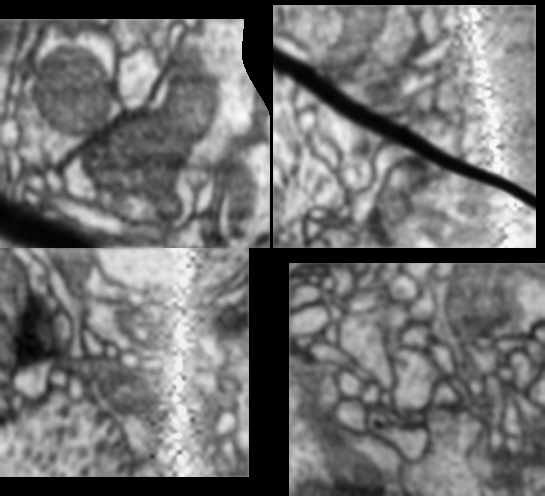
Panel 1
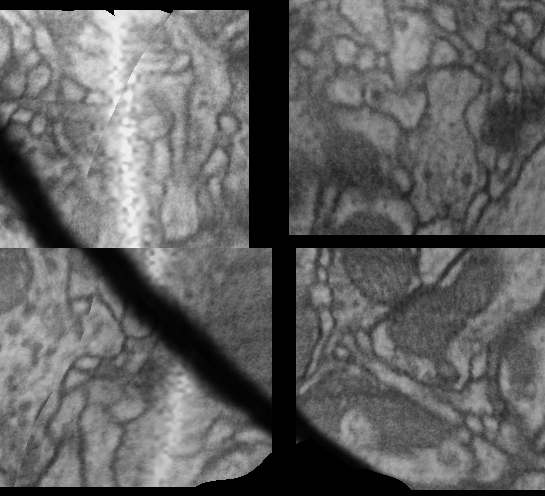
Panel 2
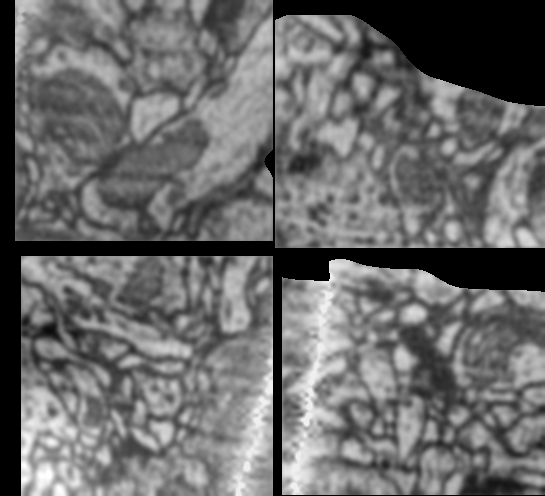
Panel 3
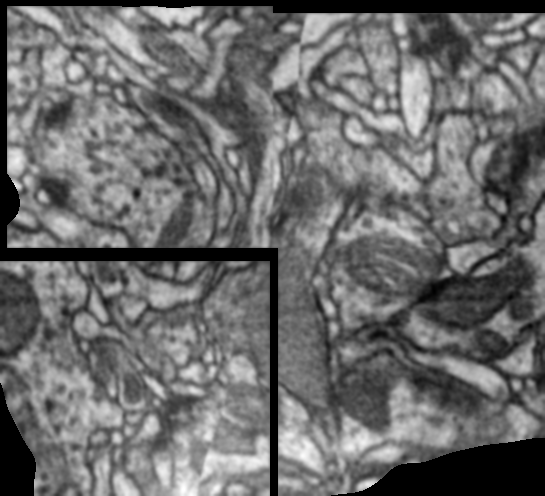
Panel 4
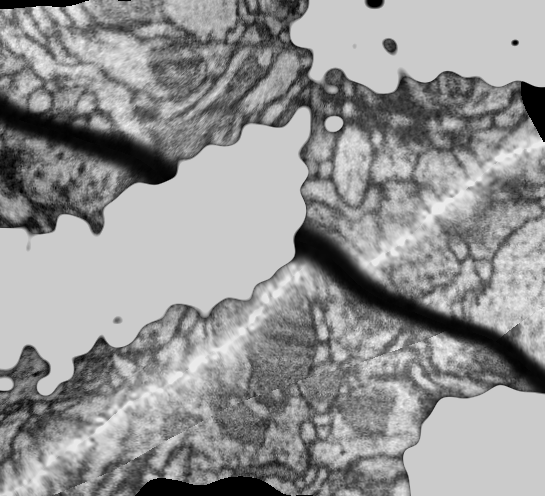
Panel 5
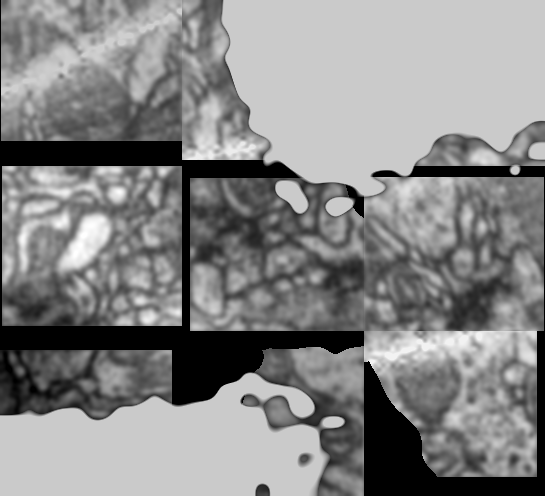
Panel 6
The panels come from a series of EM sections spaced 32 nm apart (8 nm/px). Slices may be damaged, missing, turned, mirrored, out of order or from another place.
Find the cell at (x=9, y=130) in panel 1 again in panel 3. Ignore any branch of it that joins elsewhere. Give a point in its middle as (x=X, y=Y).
(x=25, y=141)

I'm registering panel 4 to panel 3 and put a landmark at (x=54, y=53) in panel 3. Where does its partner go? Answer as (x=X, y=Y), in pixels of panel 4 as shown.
(x=360, y=221)

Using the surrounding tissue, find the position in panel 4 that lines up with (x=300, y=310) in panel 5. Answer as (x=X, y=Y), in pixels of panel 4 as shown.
(x=304, y=296)

